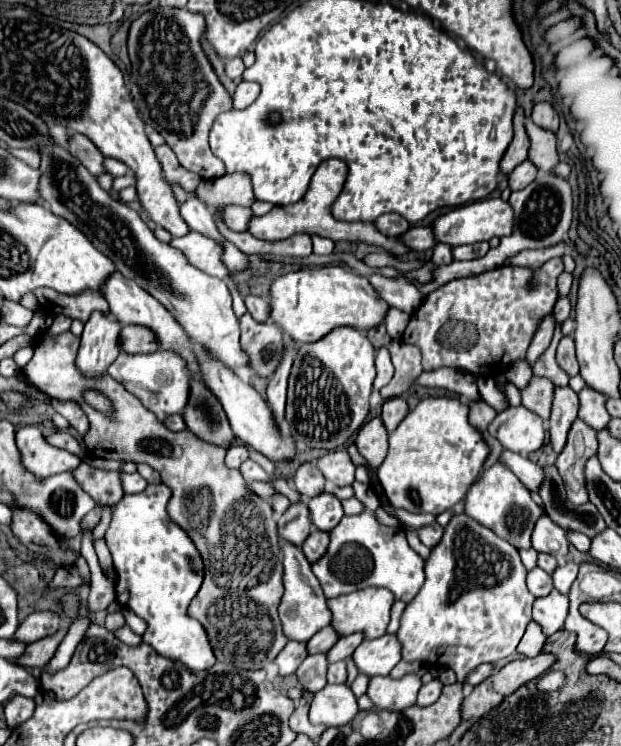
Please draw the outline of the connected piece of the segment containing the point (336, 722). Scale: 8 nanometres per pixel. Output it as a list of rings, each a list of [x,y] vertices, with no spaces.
[[[326,685],[316,691],[310,705],[310,721],[314,725],[342,727],[348,725],[358,713],[358,703],[350,687]]]

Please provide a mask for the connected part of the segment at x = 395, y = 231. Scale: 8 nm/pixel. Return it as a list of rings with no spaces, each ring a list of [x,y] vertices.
[[[398,213],[380,215],[380,217],[374,221],[374,225],[376,225],[376,229],[378,229],[382,235],[386,235],[386,237],[396,237],[396,235],[400,235],[402,231],[406,231],[406,229],[410,227],[410,223],[408,223],[404,217],[400,217]]]

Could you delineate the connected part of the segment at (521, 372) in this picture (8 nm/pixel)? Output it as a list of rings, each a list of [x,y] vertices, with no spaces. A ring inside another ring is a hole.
[[[520,361],[520,363],[512,365],[512,367],[506,371],[506,379],[508,379],[510,383],[514,383],[514,385],[522,391],[524,387],[528,387],[528,383],[530,383],[530,379],[532,379],[532,369],[530,369],[530,365],[528,365],[526,361]]]

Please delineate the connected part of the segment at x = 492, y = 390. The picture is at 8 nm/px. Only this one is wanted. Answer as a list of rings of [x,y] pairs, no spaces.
[[[478,379],[478,391],[486,399],[486,403],[492,405],[496,411],[504,411],[506,409],[506,399],[502,399],[504,395],[494,387],[492,379]]]

